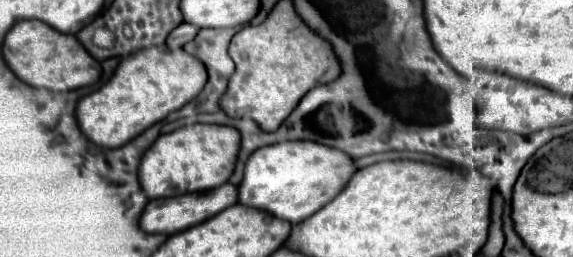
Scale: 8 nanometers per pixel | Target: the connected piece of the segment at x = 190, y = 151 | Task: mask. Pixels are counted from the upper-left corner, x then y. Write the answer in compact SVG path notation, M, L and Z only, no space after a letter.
M194 124L174 130L170 134L162 134L144 152L144 158L140 160L140 170L138 170L140 188L150 200L154 200L222 186L234 170L238 148L240 148L240 134L238 130L228 126Z

